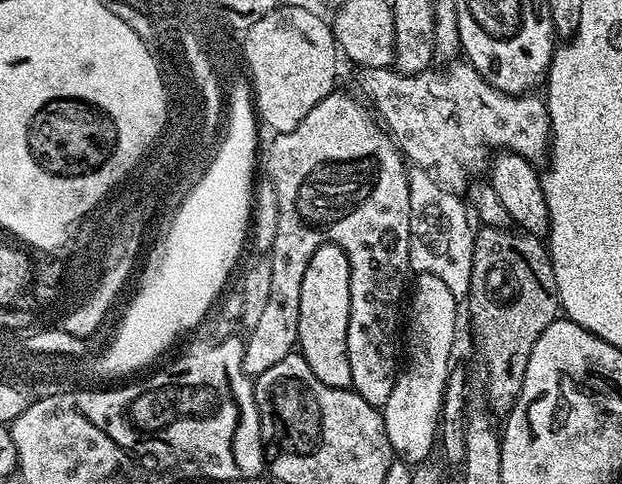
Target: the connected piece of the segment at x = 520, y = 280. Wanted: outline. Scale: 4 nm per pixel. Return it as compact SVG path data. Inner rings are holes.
M483 227L480 230L479 234L474 234L471 242L471 291L465 298L465 304L471 312L471 329L475 332L479 357L483 360L483 373L487 376L485 404L496 418L503 419L517 403L525 383L525 367L529 367L533 343L537 343L537 339L541 339L541 331L545 331L545 327L560 316L559 292L548 246L538 236L511 227Z

